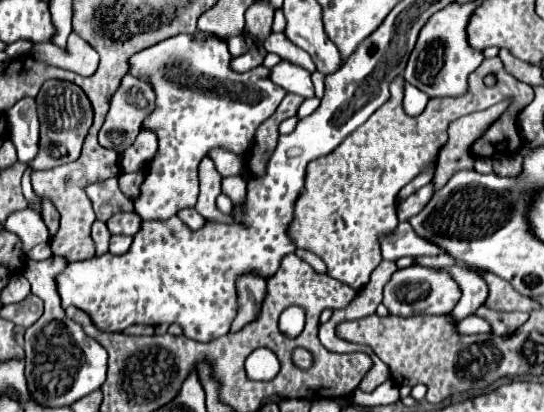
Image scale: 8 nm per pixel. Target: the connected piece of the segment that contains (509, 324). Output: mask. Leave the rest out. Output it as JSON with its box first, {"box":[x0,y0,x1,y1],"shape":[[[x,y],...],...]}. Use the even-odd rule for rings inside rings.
{"box":[476,305,528,335],"shape":[[[486,305],[480,307],[476,311],[476,315],[484,317],[486,321],[490,321],[492,333],[496,333],[496,335],[512,335],[528,319],[528,313],[524,313],[524,311],[510,311],[510,313],[506,313],[506,311],[494,311],[494,309],[486,307]]]}

